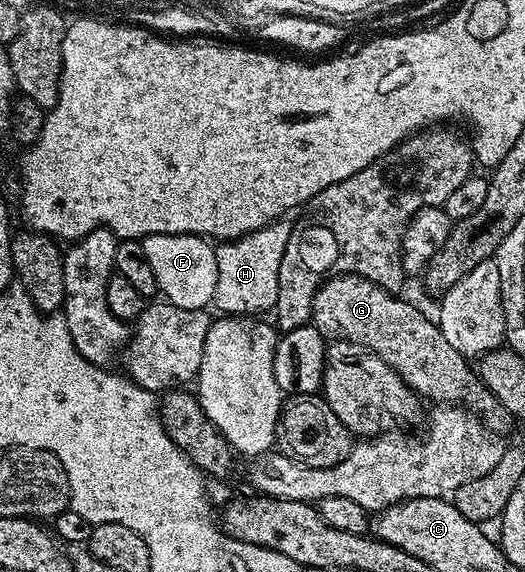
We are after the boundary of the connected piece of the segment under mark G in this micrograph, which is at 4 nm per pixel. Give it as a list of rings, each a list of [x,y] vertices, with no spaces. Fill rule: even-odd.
[[[332,275],[315,295],[311,323],[328,336],[356,343],[381,357],[381,361],[392,367],[424,400],[464,408],[478,416],[488,428],[498,428],[498,423],[508,418],[507,411],[480,381],[476,368],[467,364],[470,363],[468,356],[457,353],[453,345],[445,341],[445,333],[441,333],[434,318],[426,319],[413,304],[399,298],[403,297],[396,297],[360,275]]]

